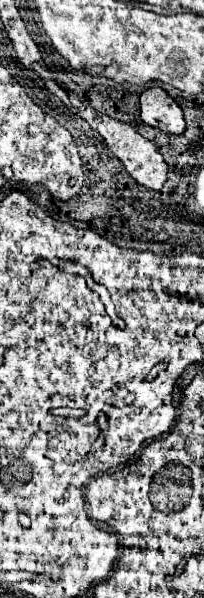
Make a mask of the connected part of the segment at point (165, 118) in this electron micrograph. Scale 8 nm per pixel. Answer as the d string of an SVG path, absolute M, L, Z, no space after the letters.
M148 88L142 92L140 110L142 122L162 132L182 134L186 128L180 106L162 88Z

